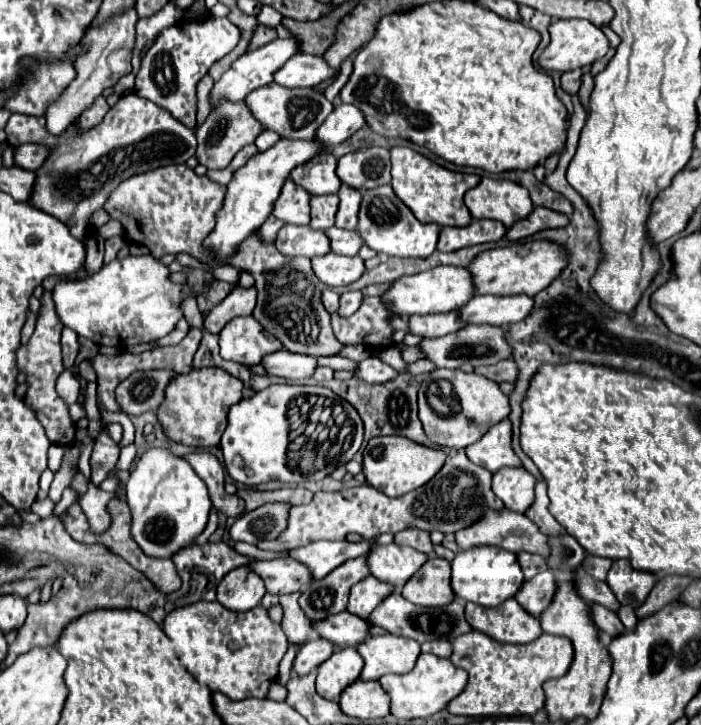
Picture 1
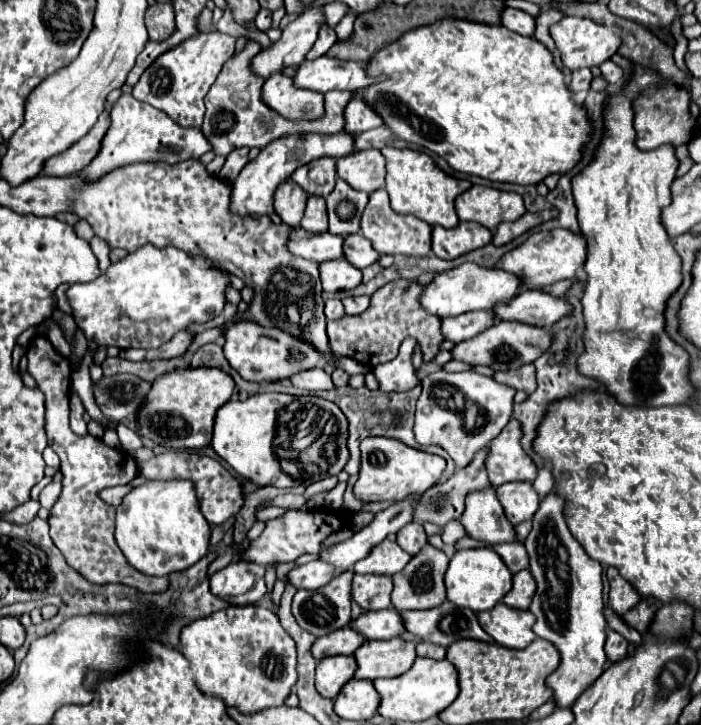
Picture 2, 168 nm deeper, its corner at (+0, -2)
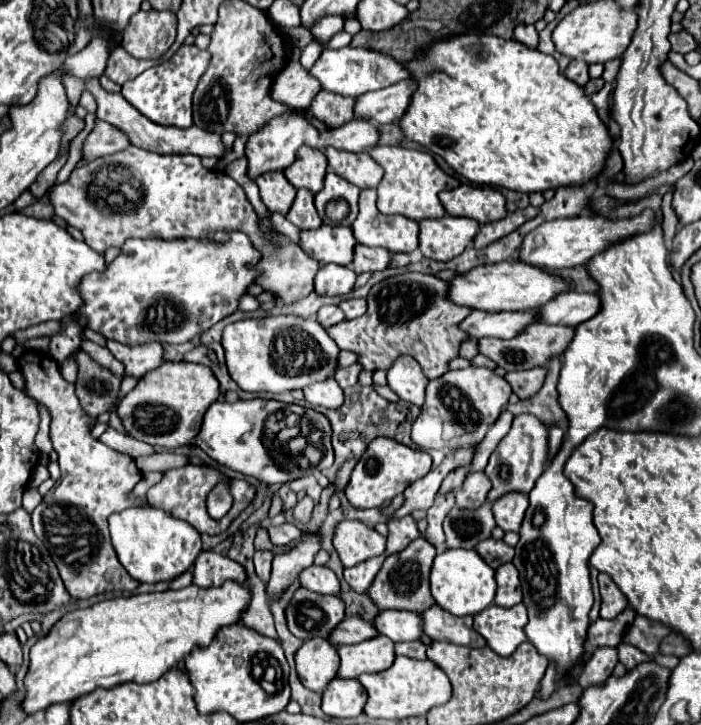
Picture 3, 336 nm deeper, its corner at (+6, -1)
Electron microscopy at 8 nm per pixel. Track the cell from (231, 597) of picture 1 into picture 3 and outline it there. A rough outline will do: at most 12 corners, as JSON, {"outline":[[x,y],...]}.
{"outline":[[216,553],[196,557],[192,583],[218,587],[226,579],[246,581],[242,565]]}

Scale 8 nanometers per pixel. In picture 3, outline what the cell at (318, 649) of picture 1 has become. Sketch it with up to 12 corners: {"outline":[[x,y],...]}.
{"outline":[[346,617],[330,635],[332,645],[376,637],[374,623]]}

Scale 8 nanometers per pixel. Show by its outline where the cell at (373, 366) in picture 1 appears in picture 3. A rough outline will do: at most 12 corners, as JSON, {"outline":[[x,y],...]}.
{"outline":[[398,357],[388,387],[422,407],[428,377],[414,357]]}

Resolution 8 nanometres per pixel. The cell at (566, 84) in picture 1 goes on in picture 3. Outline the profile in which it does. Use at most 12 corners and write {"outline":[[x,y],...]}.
{"outline":[[570,61],[566,77],[578,85],[590,81],[586,61]]}

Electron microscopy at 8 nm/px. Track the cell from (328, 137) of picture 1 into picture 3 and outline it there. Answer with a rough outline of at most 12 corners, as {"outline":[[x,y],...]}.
{"outline":[[416,79],[358,99],[356,117],[390,125],[406,113]]}

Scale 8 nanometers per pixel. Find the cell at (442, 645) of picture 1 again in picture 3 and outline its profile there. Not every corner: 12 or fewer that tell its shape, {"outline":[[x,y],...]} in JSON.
{"outline":[[394,643],[396,655],[426,659],[426,645]]}

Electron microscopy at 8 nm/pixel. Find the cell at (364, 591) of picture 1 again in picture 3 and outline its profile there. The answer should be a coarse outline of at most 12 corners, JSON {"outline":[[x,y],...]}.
{"outline":[[386,555],[344,569],[348,585],[366,593]]}

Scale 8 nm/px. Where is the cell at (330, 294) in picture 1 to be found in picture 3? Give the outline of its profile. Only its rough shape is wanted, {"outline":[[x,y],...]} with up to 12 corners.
{"outline":[[326,305],[318,311],[322,327],[332,327],[344,319],[342,309]]}

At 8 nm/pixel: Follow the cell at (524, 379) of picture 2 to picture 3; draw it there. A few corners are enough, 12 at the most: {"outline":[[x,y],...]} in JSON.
{"outline":[[546,367],[512,371],[506,381],[520,399],[542,389]]}

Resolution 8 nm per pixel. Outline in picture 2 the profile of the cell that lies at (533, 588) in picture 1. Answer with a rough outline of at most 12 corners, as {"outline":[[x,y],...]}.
{"outline":[[530,570],[514,574],[514,586],[504,604],[528,610],[536,594],[536,580]]}

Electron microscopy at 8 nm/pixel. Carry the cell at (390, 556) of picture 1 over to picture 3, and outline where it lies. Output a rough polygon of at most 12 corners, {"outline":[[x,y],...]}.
{"outline":[[362,521],[336,525],[332,545],[344,567],[386,551],[386,537]]}

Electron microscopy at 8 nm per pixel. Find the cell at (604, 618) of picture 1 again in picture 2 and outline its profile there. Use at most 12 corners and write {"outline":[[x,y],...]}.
{"outline":[[608,630],[608,662],[624,658],[628,640],[616,630]]}

